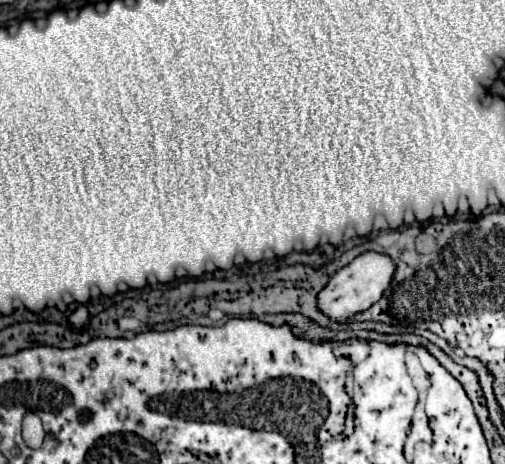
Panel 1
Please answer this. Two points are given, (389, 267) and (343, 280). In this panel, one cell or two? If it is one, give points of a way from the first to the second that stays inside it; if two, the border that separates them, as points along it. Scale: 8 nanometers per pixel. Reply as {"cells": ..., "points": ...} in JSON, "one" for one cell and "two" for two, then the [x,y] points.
{"cells":"one","points":[[344,282]]}

